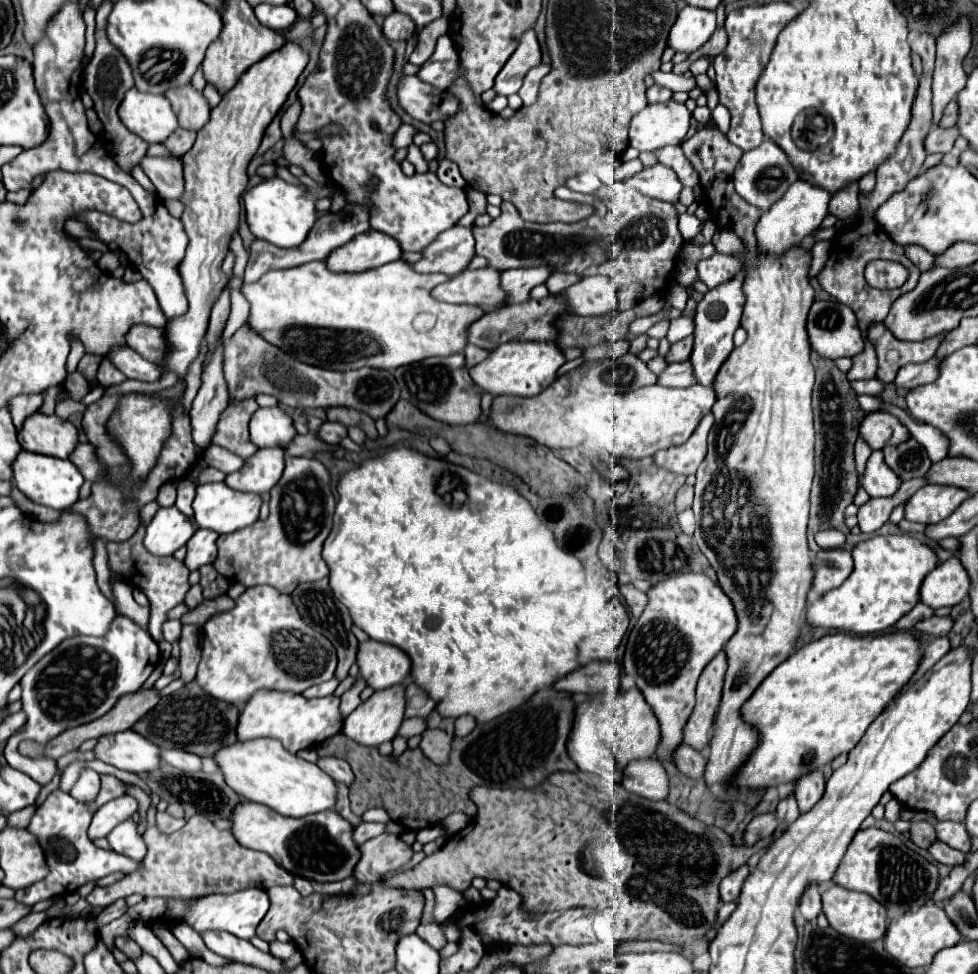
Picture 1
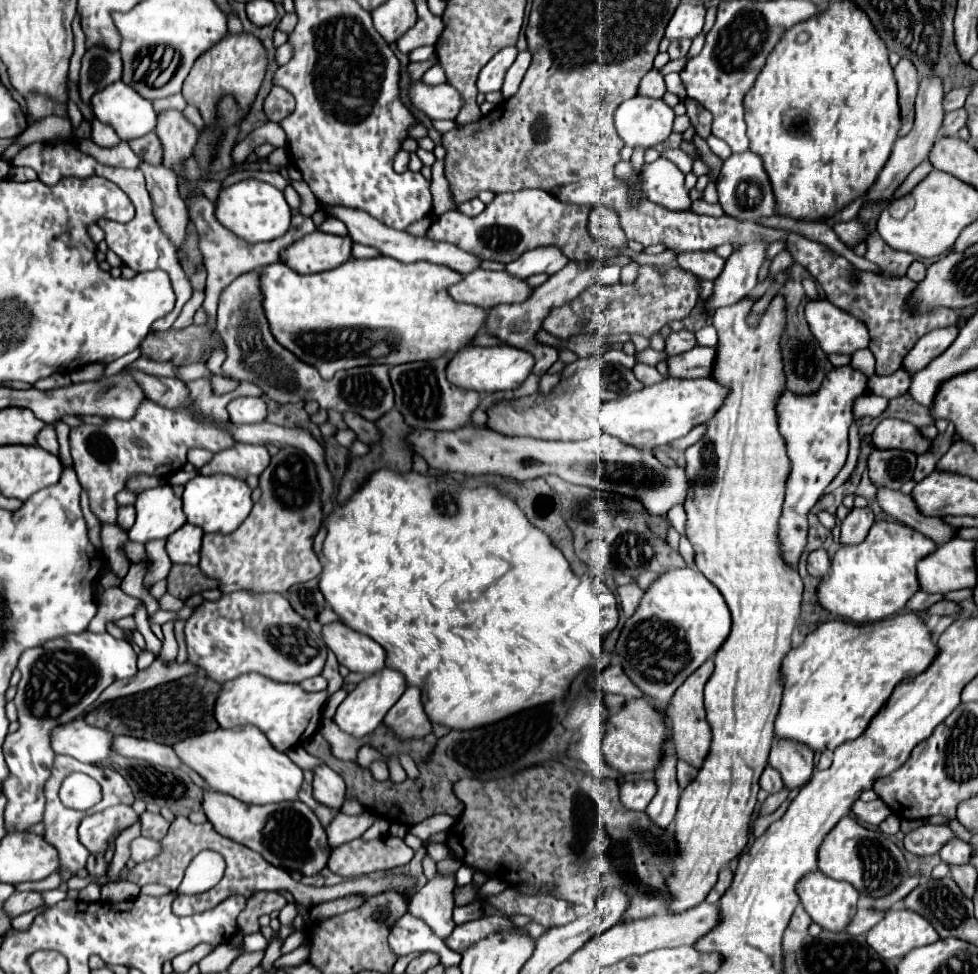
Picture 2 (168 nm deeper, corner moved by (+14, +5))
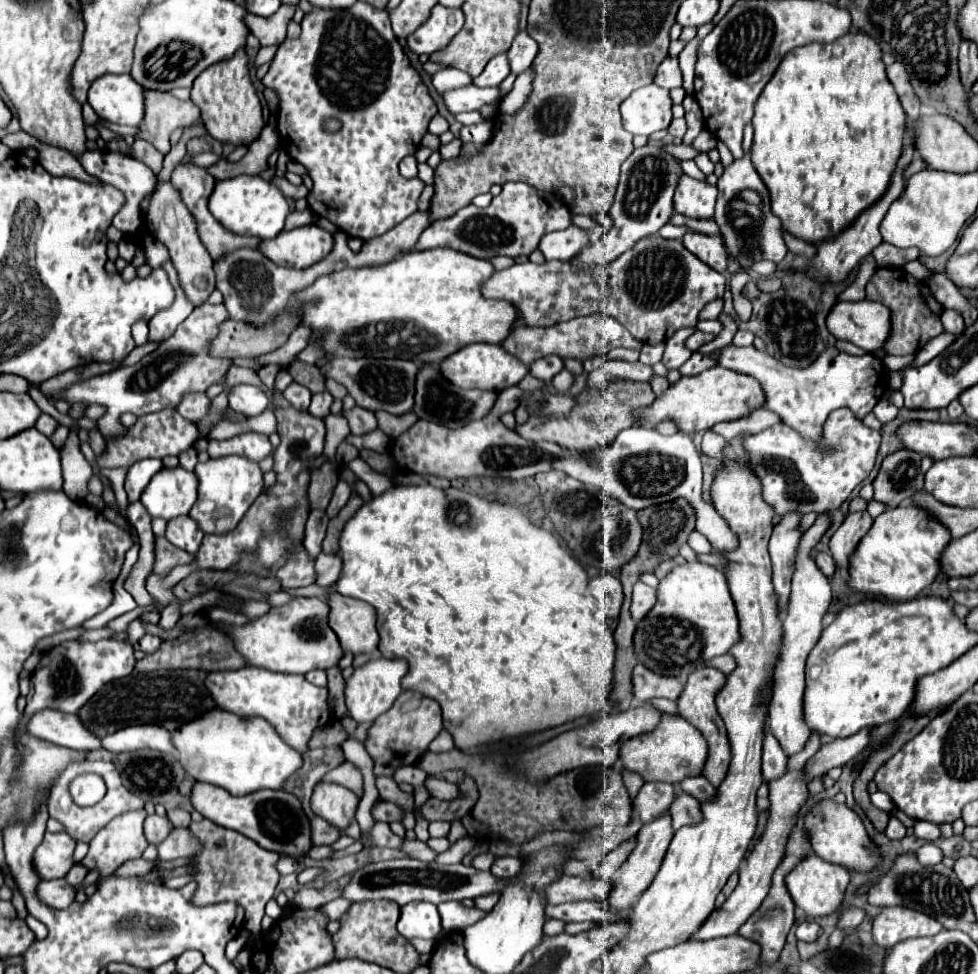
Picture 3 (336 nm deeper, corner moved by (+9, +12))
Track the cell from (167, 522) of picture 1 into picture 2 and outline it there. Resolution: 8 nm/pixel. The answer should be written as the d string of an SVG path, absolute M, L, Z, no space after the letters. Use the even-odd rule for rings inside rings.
M169 484L143 490L135 502L137 522L127 530L131 542L147 544L151 540L165 540L179 530L187 518L181 510L181 500L173 494Z

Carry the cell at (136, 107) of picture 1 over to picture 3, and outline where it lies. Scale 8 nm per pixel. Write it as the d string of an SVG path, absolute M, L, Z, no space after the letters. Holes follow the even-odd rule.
M102 75L90 85L88 103L98 117L136 127L144 115L144 89L130 75Z

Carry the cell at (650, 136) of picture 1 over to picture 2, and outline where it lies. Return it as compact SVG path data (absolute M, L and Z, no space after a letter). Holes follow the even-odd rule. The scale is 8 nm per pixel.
M633 96L625 100L615 112L615 128L619 138L631 146L651 148L667 140L673 130L675 112L663 100Z

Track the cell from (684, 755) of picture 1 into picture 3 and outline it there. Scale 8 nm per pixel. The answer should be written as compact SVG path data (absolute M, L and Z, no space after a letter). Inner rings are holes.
M694 777L694 779L684 779L682 781L682 791L692 795L694 799L698 799L700 803L706 803L706 801L712 801L716 797L716 789L710 785L708 779L704 777Z

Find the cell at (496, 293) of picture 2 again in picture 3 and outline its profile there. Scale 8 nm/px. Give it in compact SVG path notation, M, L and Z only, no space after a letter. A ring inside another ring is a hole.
M652 235L652 237L640 239L638 243L634 243L632 249L624 251L618 259L614 259L614 261L610 261L610 263L606 263L606 265L598 265L598 267L594 267L594 269L592 269L592 267L584 267L584 269L582 269L582 267L574 265L572 261L544 261L544 263L540 263L540 265L528 261L528 263L524 263L524 265L514 265L514 267L510 267L510 269L496 271L496 275L490 277L490 279L482 285L482 291L484 291L486 297L490 297L490 299L504 299L504 301L510 301L512 305L518 307L518 311L522 313L524 321L526 321L528 325L532 325L532 327L552 327L552 325L556 325L556 323L560 323L560 321L570 321L570 319L574 319L574 317L592 315L592 313L602 313L602 315L614 317L620 325L624 325L624 327L632 333L634 339L638 339L638 341L642 341L642 343L648 343L648 345L666 343L666 341L668 341L678 329L684 329L684 327L696 327L700 311L702 311L710 301L720 299L720 297L724 295L724 289L726 289L726 277L724 277L722 273L718 273L718 271L710 271L710 267L706 267L706 263L702 263L696 255L692 255L690 251L686 251L686 247L684 247L682 241L678 241L678 239L662 239L662 237L658 237L658 235Z

